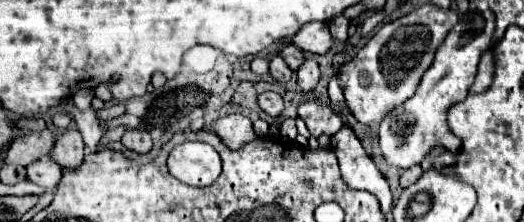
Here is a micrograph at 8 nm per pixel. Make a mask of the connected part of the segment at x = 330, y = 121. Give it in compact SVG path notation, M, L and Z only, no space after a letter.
M317 101L301 103L299 109L297 109L297 115L305 119L305 123L307 123L313 137L319 137L321 133L331 137L343 127L341 117L337 113L333 113L331 107L325 107L325 105L317 103Z

